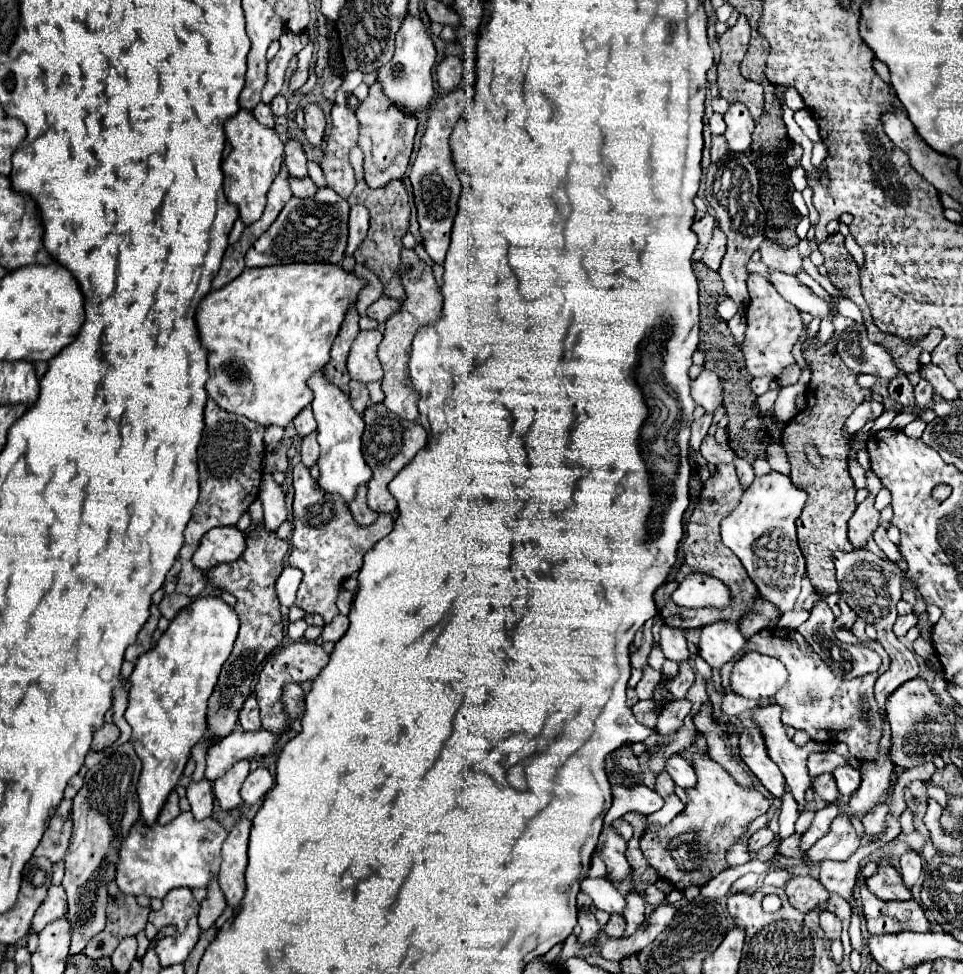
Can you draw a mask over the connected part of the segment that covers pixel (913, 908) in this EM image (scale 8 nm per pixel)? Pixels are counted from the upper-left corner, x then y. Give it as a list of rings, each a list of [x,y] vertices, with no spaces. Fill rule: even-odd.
[[[860,886],[860,898],[870,934],[898,934],[906,930],[930,932],[930,922],[914,898],[906,902],[884,902],[866,886]]]

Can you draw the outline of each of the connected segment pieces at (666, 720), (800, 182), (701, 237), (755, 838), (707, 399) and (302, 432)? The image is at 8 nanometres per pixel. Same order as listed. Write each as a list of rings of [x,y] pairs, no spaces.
[[[673,699],[668,704],[664,704],[664,712],[660,712],[656,724],[658,734],[666,738],[674,736],[682,728],[684,718],[690,714],[691,708],[692,704],[687,699]]]
[[[796,166],[796,168],[792,168],[792,172],[790,172],[790,180],[792,180],[792,184],[794,184],[794,188],[796,190],[804,190],[806,188],[806,172],[800,168],[800,166]]]
[[[704,216],[704,218],[700,218],[692,224],[692,230],[698,236],[698,244],[708,244],[708,240],[712,236],[712,228],[714,228],[714,218],[712,216]]]
[[[760,828],[758,832],[754,832],[754,834],[750,836],[750,840],[748,840],[748,850],[750,850],[750,852],[756,852],[756,850],[760,850],[762,846],[766,846],[766,844],[772,842],[772,840],[774,840],[772,830],[770,830],[770,828]]]
[[[710,370],[700,372],[698,378],[692,380],[692,398],[698,406],[702,406],[706,410],[706,414],[714,416],[714,412],[722,406],[722,382],[720,382],[720,378]]]
[[[304,408],[296,418],[294,418],[294,428],[298,432],[298,436],[308,436],[312,432],[316,432],[316,420],[314,420],[314,414],[312,414],[312,408]]]

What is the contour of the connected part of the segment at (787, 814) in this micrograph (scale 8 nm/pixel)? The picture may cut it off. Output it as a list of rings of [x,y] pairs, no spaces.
[[[786,792],[782,796],[782,810],[780,810],[780,818],[778,818],[778,822],[780,822],[780,834],[778,834],[778,838],[780,840],[784,840],[784,838],[788,838],[788,836],[792,836],[796,832],[796,820],[798,820],[798,816],[800,816],[800,810],[798,810],[796,800],[792,798],[790,792]]]

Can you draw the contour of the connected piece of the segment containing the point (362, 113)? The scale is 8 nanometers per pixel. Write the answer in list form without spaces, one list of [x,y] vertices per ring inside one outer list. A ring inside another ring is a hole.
[[[380,84],[370,86],[368,98],[358,106],[356,118],[360,120],[360,148],[364,152],[364,180],[370,188],[384,188],[392,180],[402,180],[410,162],[416,120],[408,120],[404,112],[388,104]]]

